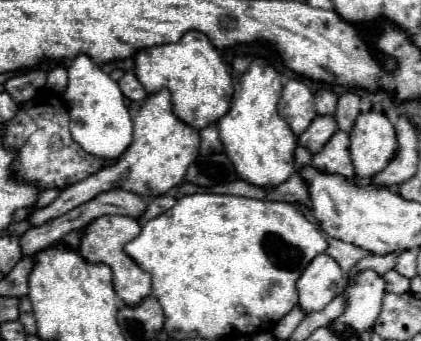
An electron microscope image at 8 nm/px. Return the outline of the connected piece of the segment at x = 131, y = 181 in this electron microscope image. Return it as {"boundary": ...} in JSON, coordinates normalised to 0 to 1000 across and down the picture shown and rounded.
{"boundary":[[[382,261],[378,273],[354,279],[344,308],[321,337],[321,349],[316,349],[316,419],[278,466],[273,484],[245,490],[226,513],[211,513],[207,525],[154,548],[145,560],[145,572],[121,601],[78,619],[64,636],[64,648],[74,666],[93,666],[93,660],[102,660],[131,636],[154,630],[159,619],[169,619],[183,601],[207,595],[226,572],[259,560],[259,554],[278,554],[278,548],[316,560],[325,572],[344,572],[344,578],[392,572],[411,548],[435,537],[444,490],[458,478],[468,449],[473,449],[473,384],[416,343],[401,261]]]}

